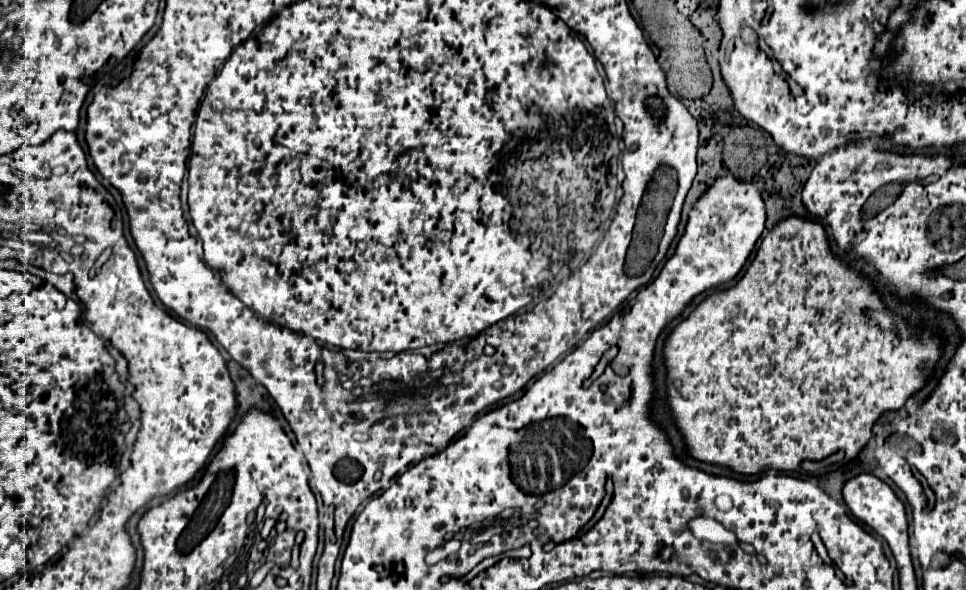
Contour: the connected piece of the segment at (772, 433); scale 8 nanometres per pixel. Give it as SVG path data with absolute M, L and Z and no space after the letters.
M789 217L781 221L773 231L767 233L767 237L761 241L757 255L753 263L749 265L745 277L731 289L719 291L711 297L707 297L685 321L681 321L675 331L669 335L665 343L665 359L667 359L667 371L669 371L669 407L675 415L675 421L679 429L685 435L685 443L689 447L689 453L695 459L717 463L717 465L729 465L731 469L739 473L759 473L765 469L781 469L791 471L801 465L805 459L823 459L835 451L844 451L845 460L851 461L859 453L859 449L869 441L871 427L877 421L877 417L885 411L899 409L903 403L923 387L927 375L931 373L935 361L941 355L941 345L937 339L931 339L929 333L917 333L913 327L909 329L903 321L899 321L899 333L889 335L887 331L881 331L875 321L867 319L863 315L865 307L881 307L879 295L875 295L871 283L863 281L853 269L849 269L845 263L841 263L831 251L827 243L825 229L819 223L803 221L799 217Z

